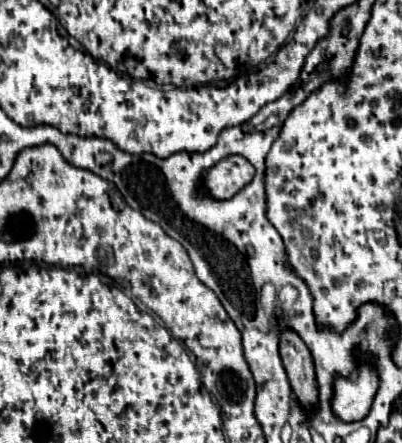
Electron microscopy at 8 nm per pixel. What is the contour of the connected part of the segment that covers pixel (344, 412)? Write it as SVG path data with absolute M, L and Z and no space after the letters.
M361 364L359 378L337 378L335 380L335 396L331 408L337 418L343 422L355 422L367 416L373 396L377 392L377 376L371 366Z

